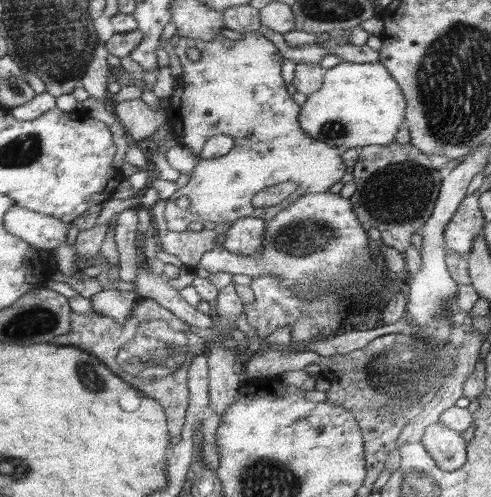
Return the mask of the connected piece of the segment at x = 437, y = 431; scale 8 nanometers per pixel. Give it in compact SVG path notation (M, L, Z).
M441 423L427 428L422 444L446 472L453 473L467 465L468 443L465 438Z

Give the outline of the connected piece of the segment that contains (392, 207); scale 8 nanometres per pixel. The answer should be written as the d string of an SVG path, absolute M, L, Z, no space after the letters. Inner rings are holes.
M395 141L387 146L360 147L359 162L352 173L357 182L357 194L351 200L361 222L381 232L383 242L404 253L412 246L415 233L422 232L431 218L444 178L431 166L430 155L419 150L412 142Z

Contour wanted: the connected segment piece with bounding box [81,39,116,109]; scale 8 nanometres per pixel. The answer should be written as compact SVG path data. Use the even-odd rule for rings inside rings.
M99 39L99 44L94 50L94 56L87 66L85 76L81 79L82 86L87 90L91 98L101 101L109 108L111 102L110 93L107 90L107 83L112 79L111 74L116 70L109 70L107 56L109 56L107 42Z

